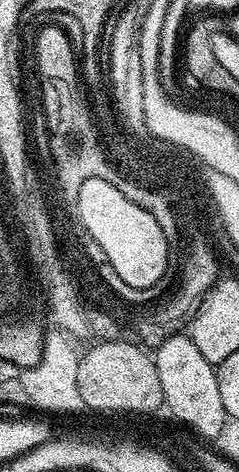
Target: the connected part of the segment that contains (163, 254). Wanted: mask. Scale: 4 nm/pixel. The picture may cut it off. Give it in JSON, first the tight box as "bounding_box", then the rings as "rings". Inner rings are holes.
{"bounding_box":[78,179,169,288],"rings":[[[88,179],[80,187],[78,214],[87,231],[109,256],[119,276],[130,286],[147,288],[166,274],[169,245],[162,228],[151,214],[102,179]]]}

